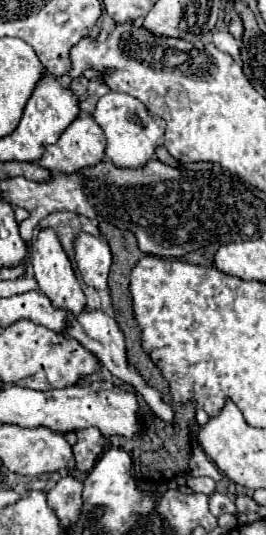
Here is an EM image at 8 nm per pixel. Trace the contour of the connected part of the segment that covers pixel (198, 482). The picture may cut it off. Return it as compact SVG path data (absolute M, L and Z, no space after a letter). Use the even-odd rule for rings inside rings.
M194 477L194 479L188 479L188 487L196 493L204 493L204 495L210 495L214 489L216 489L216 483L214 479L210 477Z

